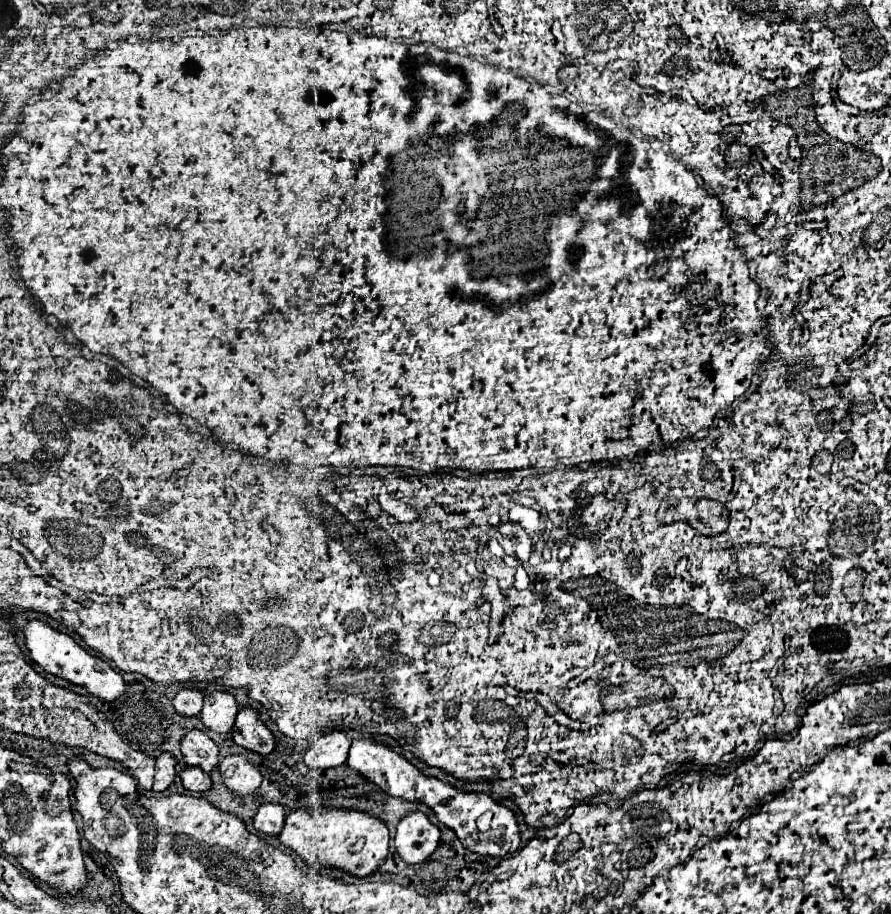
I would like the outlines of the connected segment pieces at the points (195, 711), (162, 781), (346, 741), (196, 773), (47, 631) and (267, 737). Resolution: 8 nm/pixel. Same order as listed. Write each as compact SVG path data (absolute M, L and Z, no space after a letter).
M180 690L174 698L174 708L182 716L198 716L202 710L204 694L198 690Z
M166 752L156 760L156 778L154 778L156 792L164 792L172 786L174 778L176 778L174 764L176 764L176 760L172 758L172 754L166 754Z
M330 732L320 736L310 750L306 752L304 760L310 768L314 770L328 770L328 768L336 768L342 766L346 762L346 754L350 748L350 738L344 732Z
M186 768L182 774L182 784L186 790L192 790L192 792L206 792L212 788L212 780L208 774L204 774L200 768Z
M32 620L26 624L24 636L26 636L26 646L30 648L32 660L38 666L42 666L46 674L54 674L58 678L64 678L64 680L76 684L76 686L86 688L88 694L100 698L102 702L114 702L124 694L126 684L124 684L122 676L116 670L112 670L108 666L108 662L92 656L82 646L78 646L68 634L62 634L62 632L50 628L48 624L40 622L40 620Z
M240 708L236 716L232 740L250 752L258 752L260 756L268 756L274 750L272 732L260 722L256 710L252 708Z

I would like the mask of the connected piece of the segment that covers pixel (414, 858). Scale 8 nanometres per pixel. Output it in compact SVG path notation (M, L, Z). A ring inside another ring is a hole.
M412 812L398 824L394 838L396 852L406 864L424 862L440 842L440 830L422 812Z

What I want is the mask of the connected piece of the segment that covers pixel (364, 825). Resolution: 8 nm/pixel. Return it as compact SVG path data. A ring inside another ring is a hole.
M304 808L292 810L286 816L286 826L278 840L294 850L308 868L336 868L358 878L374 874L388 858L390 848L386 824L380 818L358 810L328 810L322 816L316 816Z

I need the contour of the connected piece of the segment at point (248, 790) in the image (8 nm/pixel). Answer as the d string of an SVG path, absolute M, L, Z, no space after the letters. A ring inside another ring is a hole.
M228 756L220 762L220 774L224 786L234 796L250 796L262 784L262 774L244 756Z

